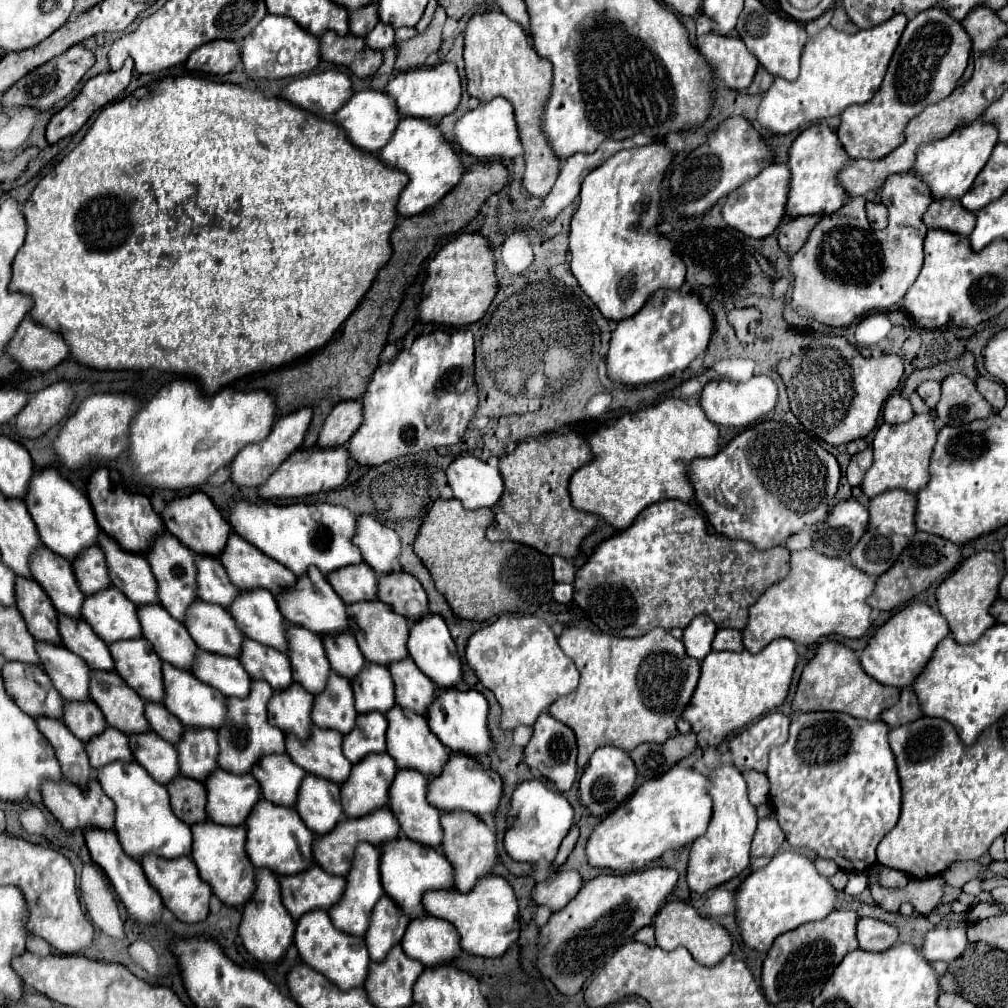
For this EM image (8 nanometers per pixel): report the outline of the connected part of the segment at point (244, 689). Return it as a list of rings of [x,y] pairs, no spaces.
[[[199,651],[193,673],[225,697],[243,699],[251,691],[251,677],[235,657],[217,657],[213,653]]]

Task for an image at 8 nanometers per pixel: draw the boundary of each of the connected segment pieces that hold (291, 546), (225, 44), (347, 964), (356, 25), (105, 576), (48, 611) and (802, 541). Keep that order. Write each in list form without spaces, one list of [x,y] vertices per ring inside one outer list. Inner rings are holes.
[[[237,501],[229,513],[231,527],[237,535],[247,539],[265,555],[281,561],[287,569],[293,569],[297,577],[305,575],[313,565],[323,575],[333,573],[347,565],[359,565],[363,561],[361,551],[353,545],[353,533],[357,531],[357,517],[337,505],[317,503],[293,503],[293,505],[251,505],[245,501]]]
[[[213,41],[209,45],[201,45],[195,49],[185,69],[201,75],[227,75],[239,61],[239,45],[233,41]]]
[[[317,909],[313,913],[305,913],[305,917],[301,917],[296,923],[293,943],[295,943],[301,959],[309,967],[317,969],[321,975],[329,977],[329,981],[333,981],[339,989],[363,987],[363,983],[369,975],[369,963],[371,963],[365,939],[351,937],[351,935],[335,929],[325,911]]]
[[[367,5],[349,15],[349,33],[357,37],[367,37],[369,31],[379,23],[377,5]]]
[[[97,545],[93,549],[87,549],[87,553],[81,553],[81,557],[77,557],[77,561],[73,561],[73,569],[75,569],[75,577],[81,585],[81,591],[85,595],[95,595],[95,593],[111,587],[105,553]]]
[[[23,577],[17,579],[17,609],[21,611],[29,633],[35,641],[61,645],[59,635],[59,615],[53,609],[47,593],[35,581],[27,581]]]
[[[799,531],[799,533],[795,533],[795,537],[793,537],[793,539],[789,539],[789,541],[787,541],[787,547],[789,547],[791,551],[807,549],[807,547],[811,547],[811,545],[813,545],[811,531]]]

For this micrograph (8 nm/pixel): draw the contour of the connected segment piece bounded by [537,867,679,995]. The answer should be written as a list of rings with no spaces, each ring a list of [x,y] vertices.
[[[653,867],[653,869],[621,873],[621,875],[599,875],[587,881],[583,889],[577,893],[577,897],[569,901],[565,909],[553,913],[549,923],[541,927],[541,933],[547,935],[549,941],[539,953],[539,959],[537,959],[539,971],[545,977],[549,977],[563,995],[575,995],[583,987],[585,979],[591,977],[591,967],[601,967],[605,959],[611,957],[615,949],[629,943],[641,927],[651,925],[659,909],[667,903],[671,891],[677,887],[677,881],[679,881],[679,873],[671,867]]]

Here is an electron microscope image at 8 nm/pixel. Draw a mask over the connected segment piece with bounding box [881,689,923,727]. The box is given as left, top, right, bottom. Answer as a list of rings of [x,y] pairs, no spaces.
[[[903,689],[899,703],[881,713],[881,719],[889,727],[899,727],[899,725],[913,723],[919,717],[923,717],[923,713],[921,713],[921,707],[919,707],[919,701],[917,701],[917,695],[915,695],[913,689]]]

